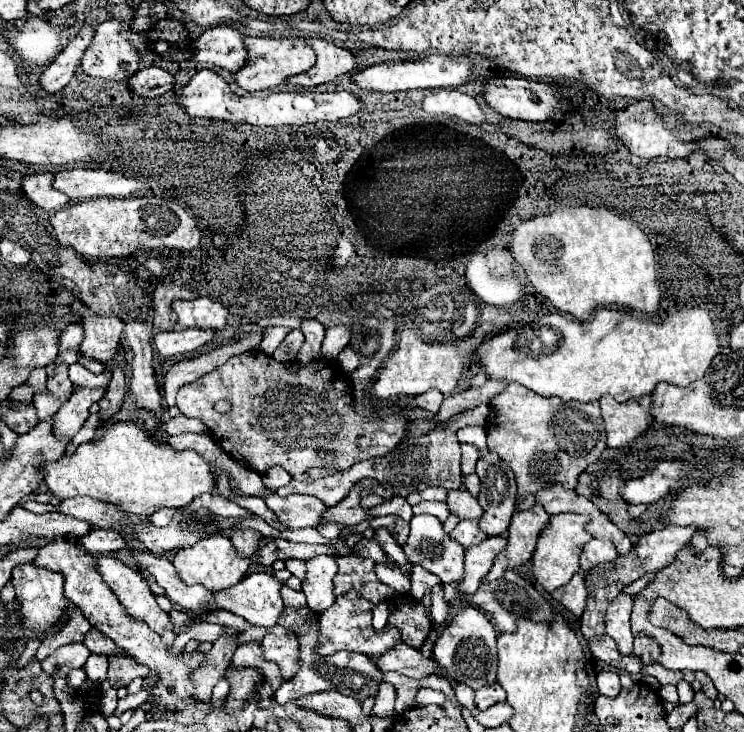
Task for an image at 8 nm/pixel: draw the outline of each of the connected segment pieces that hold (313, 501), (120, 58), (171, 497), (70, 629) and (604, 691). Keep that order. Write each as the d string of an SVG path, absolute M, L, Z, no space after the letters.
M266 494L266 506L288 526L292 528L306 528L306 526L318 526L324 518L326 504L314 496L278 496L278 494Z
M108 20L98 28L80 66L96 78L128 80L142 68L142 58L134 44L122 36L122 24Z
M132 422L110 424L100 440L84 442L74 454L42 464L40 472L44 474L48 490L60 500L90 496L94 500L122 506L138 516L152 516L162 508L184 508L196 496L212 492L216 486L202 456L192 450L174 452L168 444L158 446Z
M70 608L68 610L70 616L66 620L66 624L58 630L58 632L50 632L46 634L48 638L42 640L38 652L36 652L36 658L38 660L44 660L50 652L54 652L56 648L64 646L64 644L70 644L70 642L84 642L86 638L86 632L92 628L90 622L82 616L82 612L78 612L78 608Z
M600 672L598 674L598 692L602 696L608 696L608 698L616 698L620 694L622 686L620 686L620 678L616 672Z

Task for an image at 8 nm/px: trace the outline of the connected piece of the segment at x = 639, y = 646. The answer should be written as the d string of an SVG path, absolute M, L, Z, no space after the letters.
M640 632L634 634L634 654L638 654L644 664L656 664L660 660L660 646L654 642L654 638Z

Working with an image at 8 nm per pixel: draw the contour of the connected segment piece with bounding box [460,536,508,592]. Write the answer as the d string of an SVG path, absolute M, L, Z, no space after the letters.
M488 536L484 542L470 546L466 550L466 572L460 582L460 592L476 592L480 580L488 574L492 568L492 560L498 556L498 552L506 546L504 536Z

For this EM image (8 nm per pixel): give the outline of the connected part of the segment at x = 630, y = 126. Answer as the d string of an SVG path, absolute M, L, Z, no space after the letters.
M636 102L622 110L616 118L616 138L620 138L632 154L642 158L654 158L654 156L668 156L668 158L686 158L696 150L694 142L678 140L678 134L670 130L664 122L664 116L658 114L652 102Z

